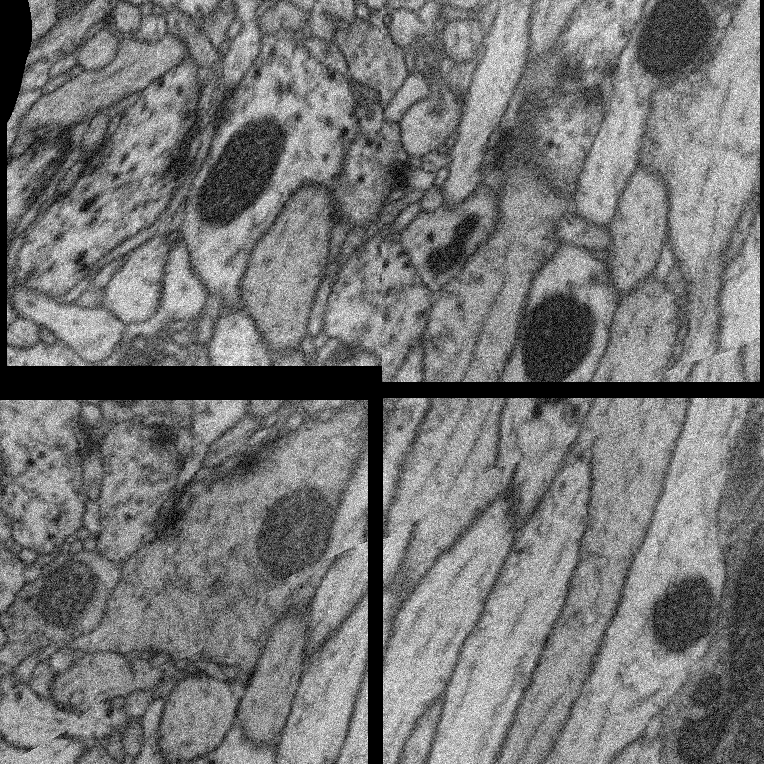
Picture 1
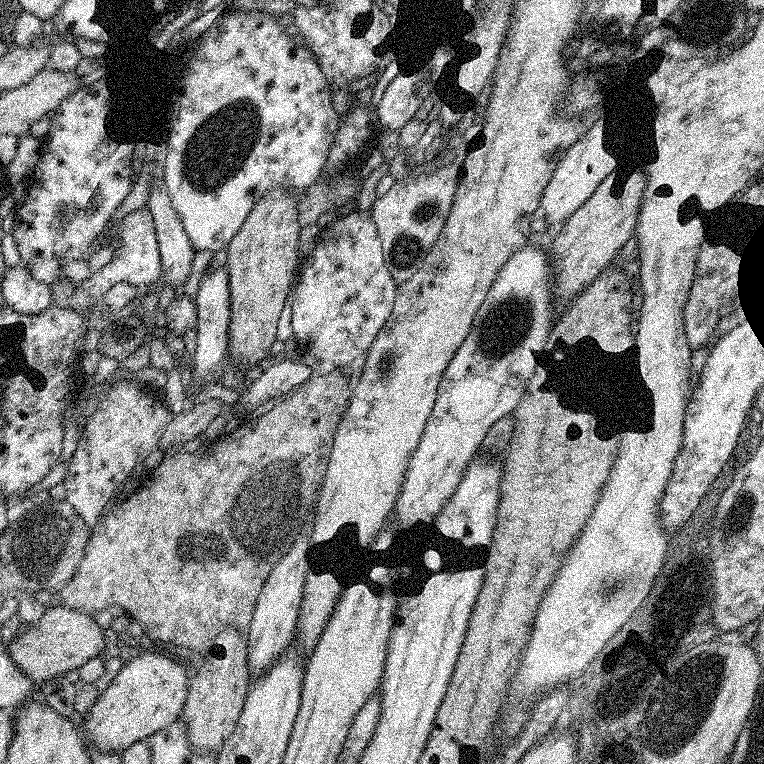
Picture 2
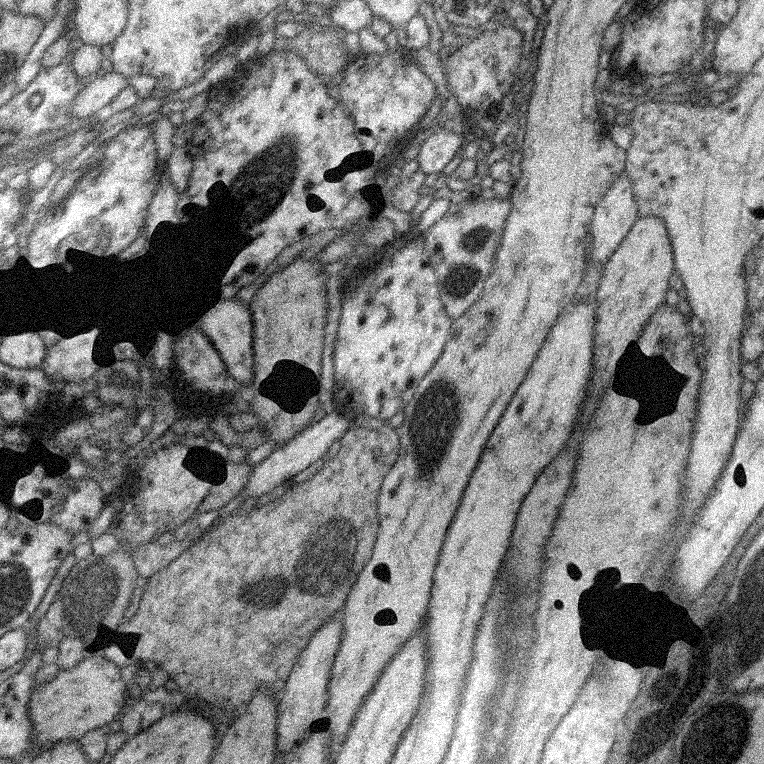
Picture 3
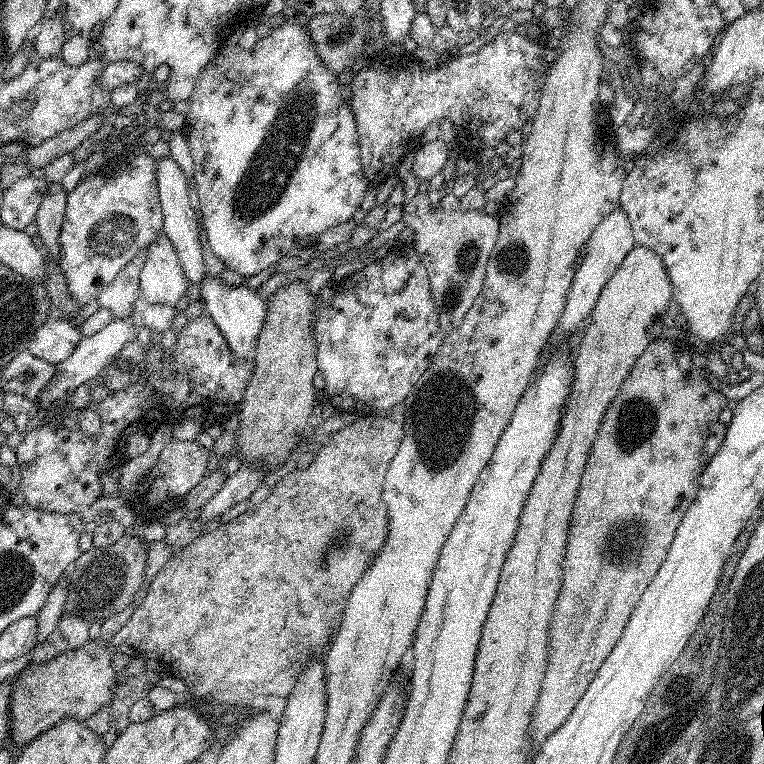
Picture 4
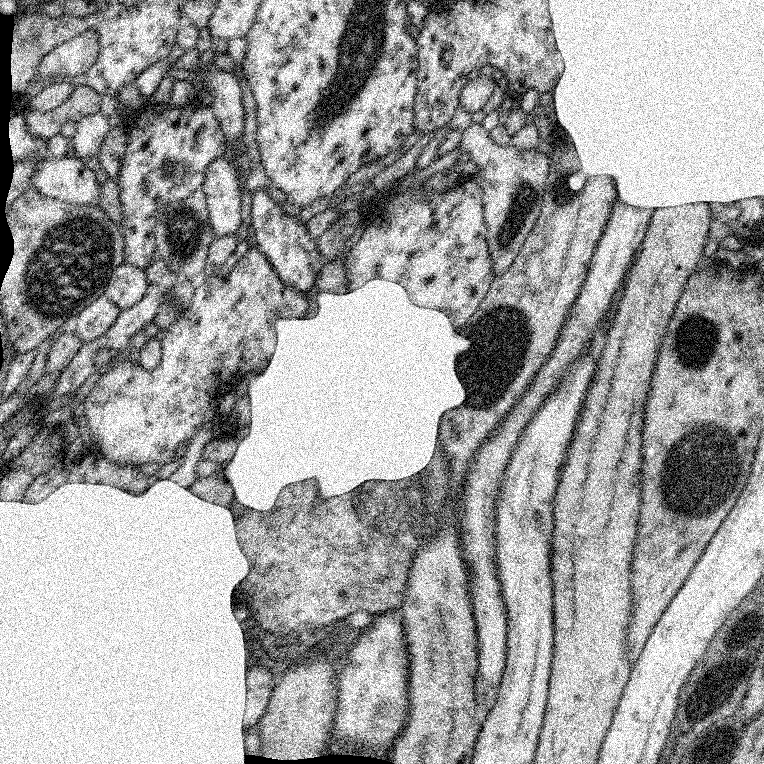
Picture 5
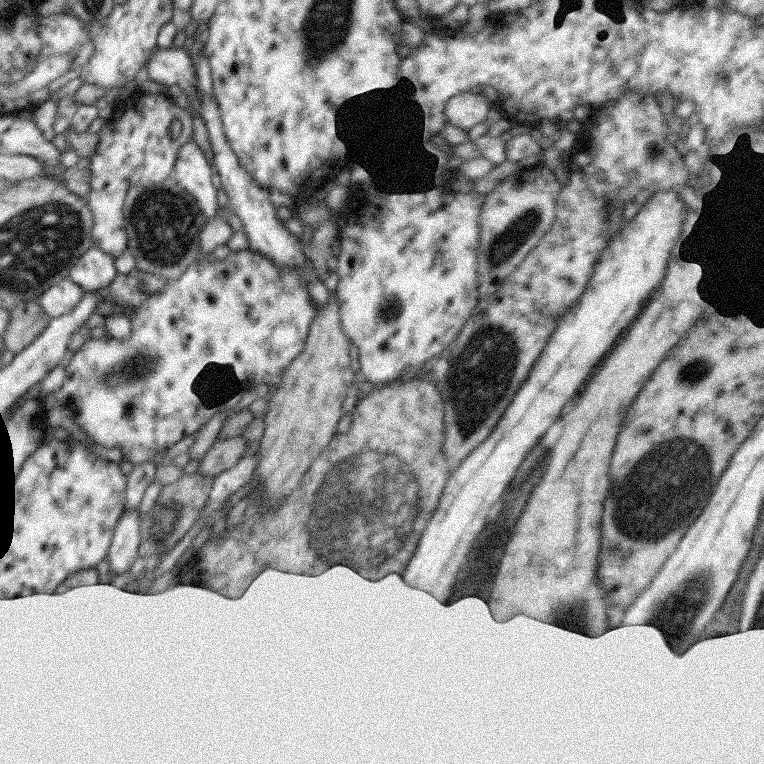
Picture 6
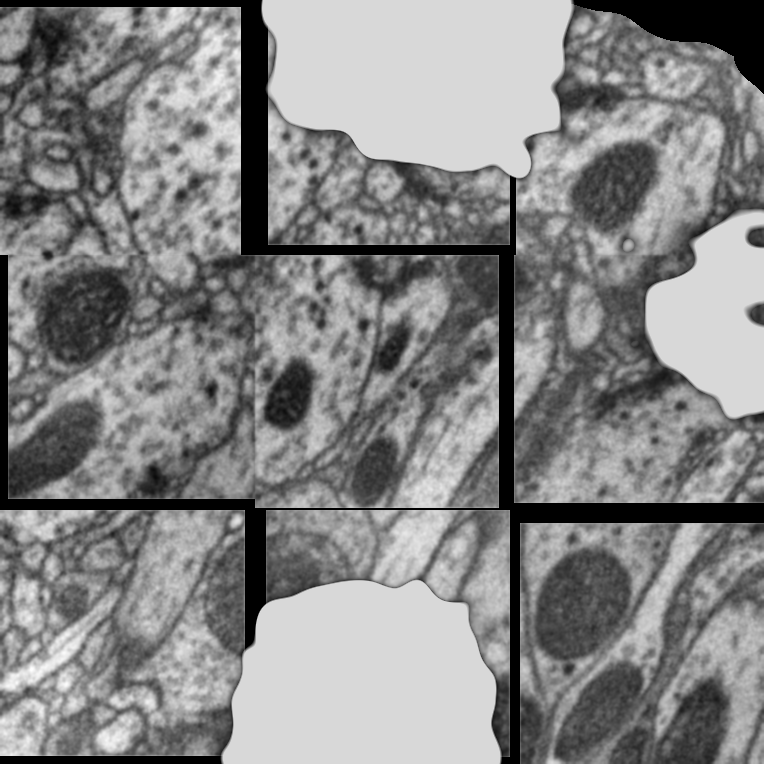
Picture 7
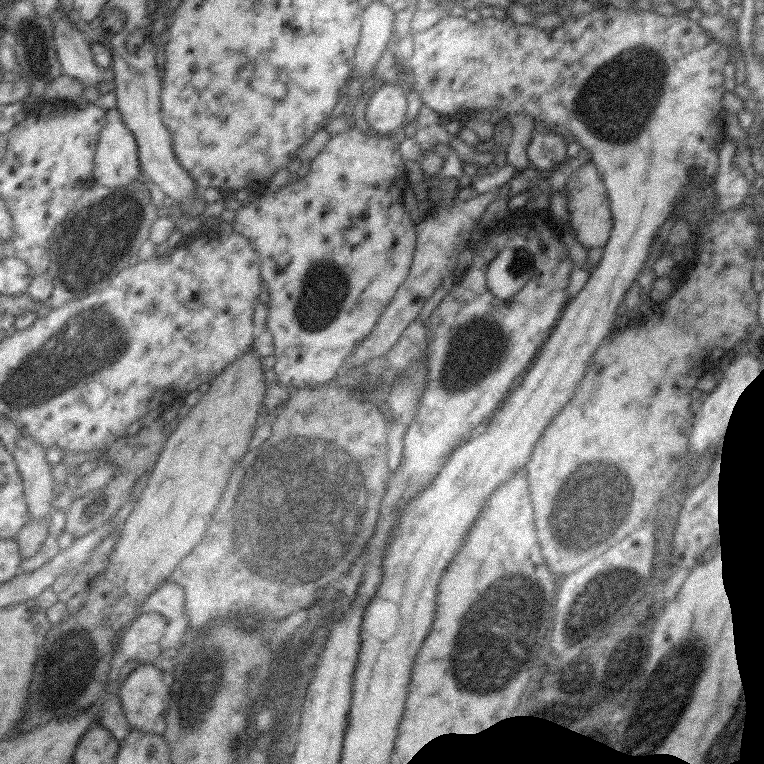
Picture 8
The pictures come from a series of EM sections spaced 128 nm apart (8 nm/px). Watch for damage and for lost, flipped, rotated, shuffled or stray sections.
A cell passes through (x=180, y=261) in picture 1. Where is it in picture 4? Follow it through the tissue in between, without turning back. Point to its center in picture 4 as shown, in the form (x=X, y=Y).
(x=181, y=226)

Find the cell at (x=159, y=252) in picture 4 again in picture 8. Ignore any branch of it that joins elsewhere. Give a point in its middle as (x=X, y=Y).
(x=116, y=165)

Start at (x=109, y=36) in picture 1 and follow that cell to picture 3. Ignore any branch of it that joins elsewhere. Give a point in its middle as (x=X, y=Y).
(x=93, y=99)

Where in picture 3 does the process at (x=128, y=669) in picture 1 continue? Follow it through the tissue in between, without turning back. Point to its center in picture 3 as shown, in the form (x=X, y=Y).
(x=80, y=700)

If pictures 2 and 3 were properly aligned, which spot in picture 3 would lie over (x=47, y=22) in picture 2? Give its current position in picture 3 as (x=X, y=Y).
(x=111, y=58)

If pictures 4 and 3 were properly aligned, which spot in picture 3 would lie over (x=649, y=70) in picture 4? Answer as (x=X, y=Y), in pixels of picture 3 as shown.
(x=644, y=70)

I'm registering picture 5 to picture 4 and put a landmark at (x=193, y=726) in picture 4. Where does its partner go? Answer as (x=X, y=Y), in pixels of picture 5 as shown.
(x=250, y=646)

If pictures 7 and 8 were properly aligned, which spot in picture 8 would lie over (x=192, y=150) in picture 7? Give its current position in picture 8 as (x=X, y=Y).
(x=231, y=69)

